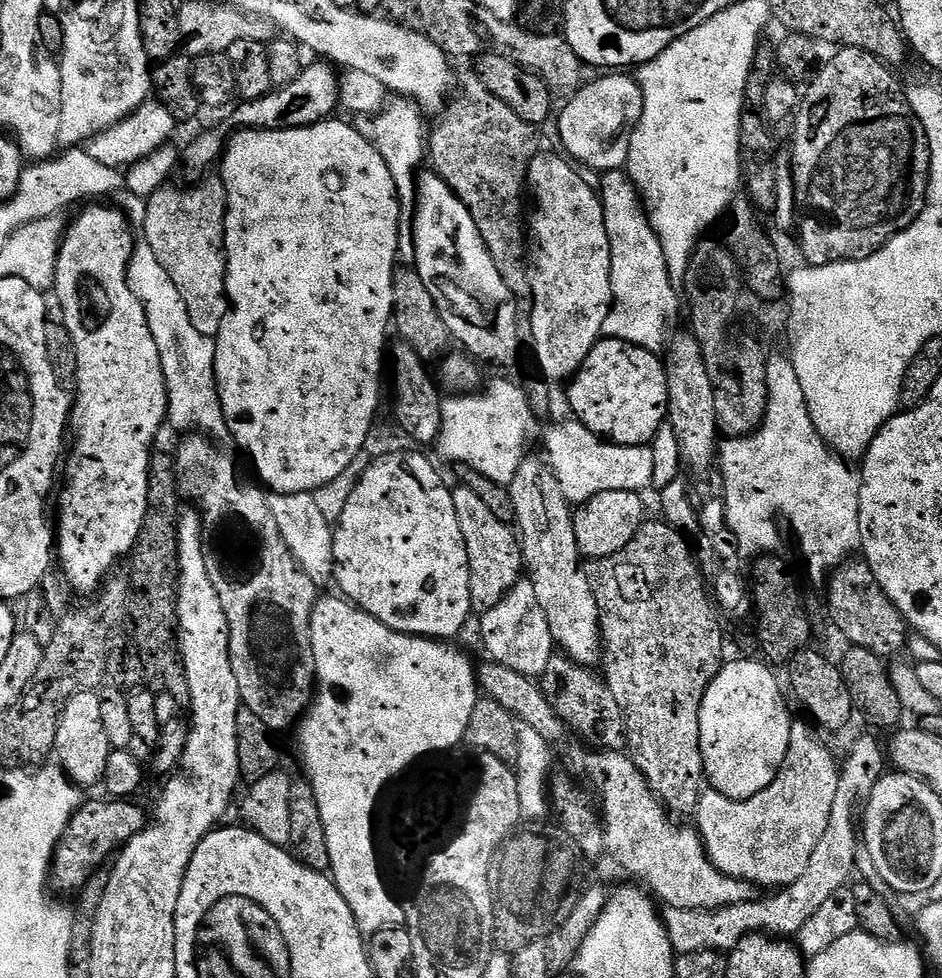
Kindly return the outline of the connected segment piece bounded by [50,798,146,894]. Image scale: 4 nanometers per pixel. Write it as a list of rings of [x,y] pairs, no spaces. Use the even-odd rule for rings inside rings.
[[[103,798],[81,803],[76,813],[70,818],[66,830],[60,839],[60,845],[52,857],[50,880],[64,892],[79,893],[96,871],[103,869],[146,827],[144,812],[138,805],[124,798]],[[109,859],[109,860],[108,860]],[[108,860],[108,863],[106,863]]]

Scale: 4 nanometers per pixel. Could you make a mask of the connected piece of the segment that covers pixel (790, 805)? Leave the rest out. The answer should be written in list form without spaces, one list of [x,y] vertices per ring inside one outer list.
[[[793,723],[786,762],[780,767],[776,781],[766,786],[762,794],[754,794],[754,798],[749,800],[731,800],[711,790],[701,795],[694,813],[694,822],[700,835],[704,837],[705,845],[717,868],[721,868],[727,876],[751,880],[761,889],[768,888],[764,890],[779,890],[802,878],[802,874],[806,874],[806,866],[810,866],[810,856],[814,854],[814,848],[826,831],[826,824],[830,822],[834,796],[838,794],[839,777],[838,760],[828,753],[827,746],[819,744],[815,734],[806,725]]]

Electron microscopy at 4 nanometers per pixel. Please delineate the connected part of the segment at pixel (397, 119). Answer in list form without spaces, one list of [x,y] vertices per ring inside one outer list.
[[[393,97],[384,105],[383,111],[373,119],[372,141],[382,154],[383,161],[390,169],[390,176],[394,180],[396,194],[400,199],[400,229],[398,230],[399,263],[412,266],[416,263],[414,250],[414,226],[412,220],[416,217],[416,181],[420,162],[426,158],[426,124],[419,105],[407,97]]]

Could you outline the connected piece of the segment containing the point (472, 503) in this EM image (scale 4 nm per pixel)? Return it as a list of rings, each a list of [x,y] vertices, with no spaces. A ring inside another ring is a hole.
[[[463,486],[452,488],[454,498],[454,511],[458,513],[458,526],[462,526],[462,538],[466,542],[466,554],[468,555],[468,565],[470,566],[470,594],[472,603],[477,609],[487,610],[493,608],[495,604],[502,602],[505,594],[515,586],[525,571],[524,554],[520,550],[520,541],[517,533],[506,522],[501,522],[494,513],[474,494],[474,490]]]

